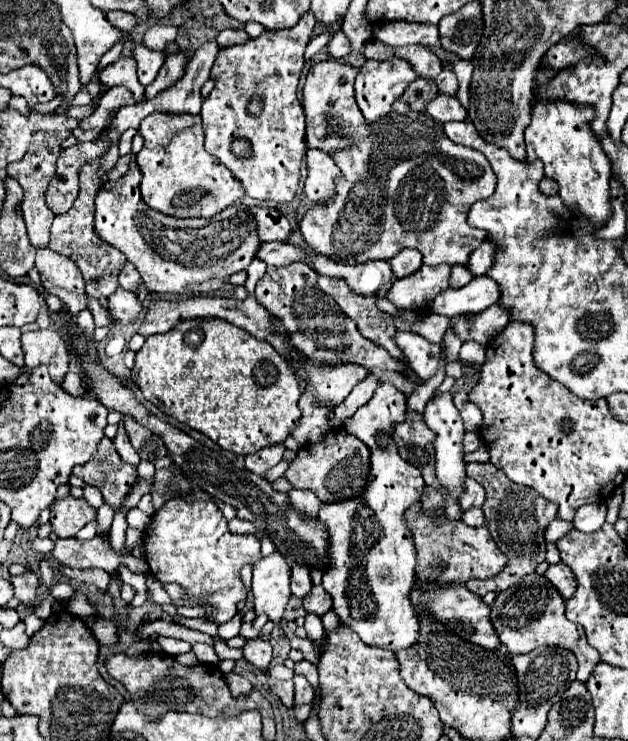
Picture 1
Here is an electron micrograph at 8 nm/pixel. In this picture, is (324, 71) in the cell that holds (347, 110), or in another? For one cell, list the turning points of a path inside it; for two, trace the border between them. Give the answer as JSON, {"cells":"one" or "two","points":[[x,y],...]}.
{"cells":"one","points":[[324,108]]}

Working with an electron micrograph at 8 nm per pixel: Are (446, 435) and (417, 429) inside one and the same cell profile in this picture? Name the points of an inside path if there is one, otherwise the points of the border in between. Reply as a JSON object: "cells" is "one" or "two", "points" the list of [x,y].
{"cells":"two","points":[[423,413],[427,426],[436,434],[434,443],[436,454],[435,474],[439,484]]}

